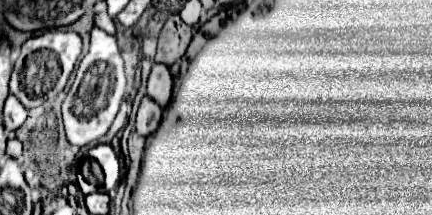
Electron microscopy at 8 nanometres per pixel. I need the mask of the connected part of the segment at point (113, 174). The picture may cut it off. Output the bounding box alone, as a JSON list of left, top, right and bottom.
[87,144,121,192]

